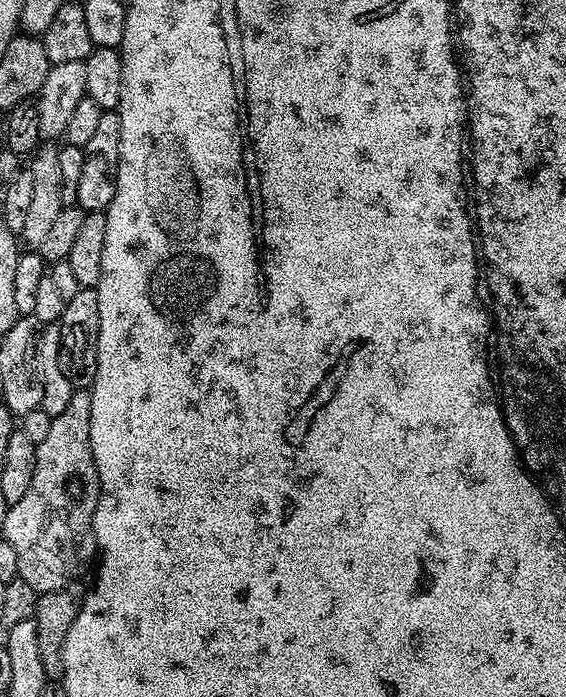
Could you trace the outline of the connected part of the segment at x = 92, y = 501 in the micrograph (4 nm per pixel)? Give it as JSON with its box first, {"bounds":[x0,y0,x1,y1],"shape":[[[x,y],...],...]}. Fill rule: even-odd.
{"bounds":[2,391,100,594],"shape":[[[73,391],[66,410],[52,418],[46,439],[36,446],[34,478],[30,478],[30,486],[18,502],[8,506],[6,526],[2,530],[3,539],[8,540],[10,546],[14,546],[14,554],[18,554],[19,579],[30,582],[30,586],[38,594],[53,592],[73,583],[79,577],[76,575],[91,560],[93,563],[98,552],[92,523],[100,497],[100,483],[94,466],[94,454],[90,450],[91,397],[91,391]]]}

